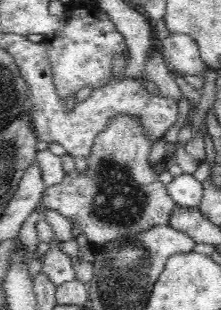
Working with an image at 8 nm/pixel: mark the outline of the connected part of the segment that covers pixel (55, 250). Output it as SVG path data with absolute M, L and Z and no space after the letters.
M57 239L50 241L49 250L42 260L42 273L46 273L50 282L57 287L76 280L73 262L66 253L62 252L60 243L61 241Z

